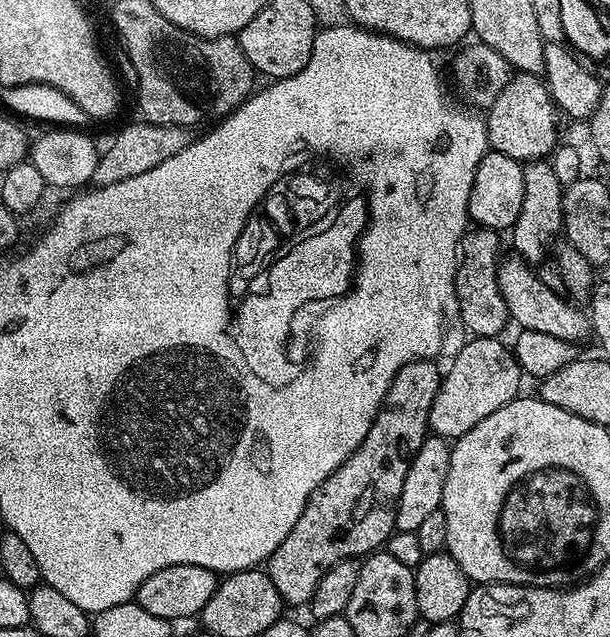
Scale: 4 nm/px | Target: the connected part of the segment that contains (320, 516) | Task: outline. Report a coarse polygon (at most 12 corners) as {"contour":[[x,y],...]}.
{"contour":[[407,363],[267,558],[284,604],[396,530],[441,378]]}

